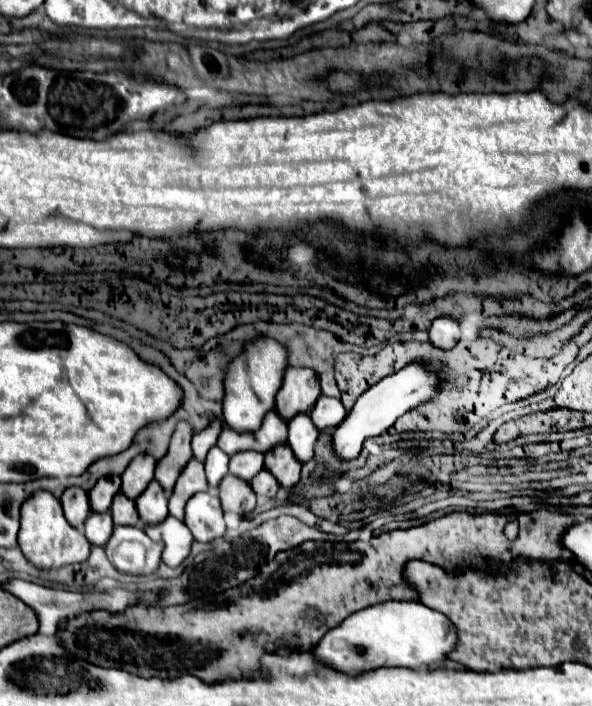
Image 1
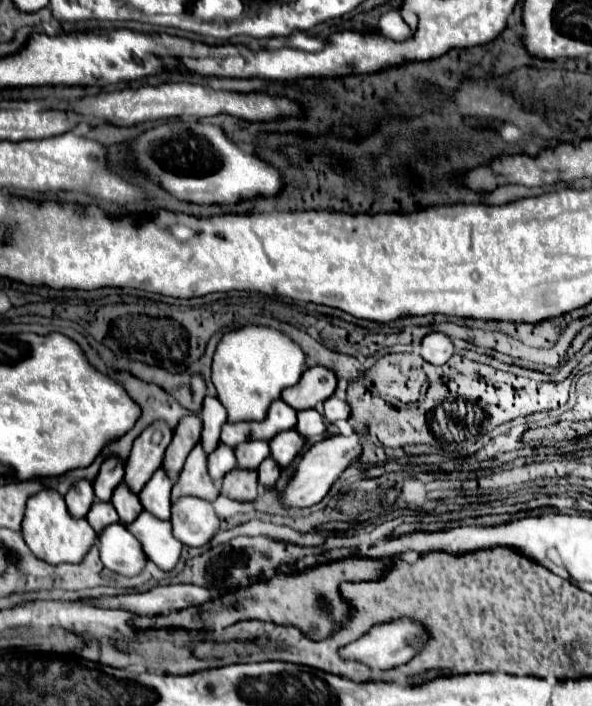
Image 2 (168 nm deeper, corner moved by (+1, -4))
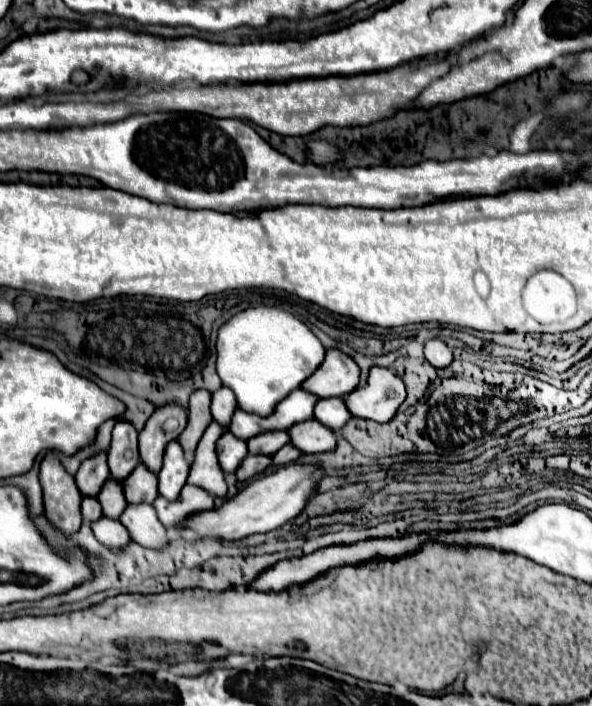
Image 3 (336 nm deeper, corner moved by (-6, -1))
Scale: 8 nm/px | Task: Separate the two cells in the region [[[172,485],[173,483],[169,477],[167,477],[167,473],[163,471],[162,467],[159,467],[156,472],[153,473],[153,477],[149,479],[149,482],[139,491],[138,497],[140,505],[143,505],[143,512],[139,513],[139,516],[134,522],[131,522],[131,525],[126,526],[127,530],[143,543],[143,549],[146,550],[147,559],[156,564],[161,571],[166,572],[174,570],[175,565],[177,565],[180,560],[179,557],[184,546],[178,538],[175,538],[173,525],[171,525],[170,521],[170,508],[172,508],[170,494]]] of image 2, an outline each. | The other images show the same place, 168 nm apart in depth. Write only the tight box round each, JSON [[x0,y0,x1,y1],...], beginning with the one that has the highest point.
[[138,467,172,520],[126,511,184,571]]

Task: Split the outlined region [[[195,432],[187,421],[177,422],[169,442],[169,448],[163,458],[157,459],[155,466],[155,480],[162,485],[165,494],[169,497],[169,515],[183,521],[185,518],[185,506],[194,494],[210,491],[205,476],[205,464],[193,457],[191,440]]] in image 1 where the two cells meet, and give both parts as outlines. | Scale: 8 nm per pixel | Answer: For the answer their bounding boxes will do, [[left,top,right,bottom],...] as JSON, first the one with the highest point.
[[155,421,195,497],[169,458,210,521]]

